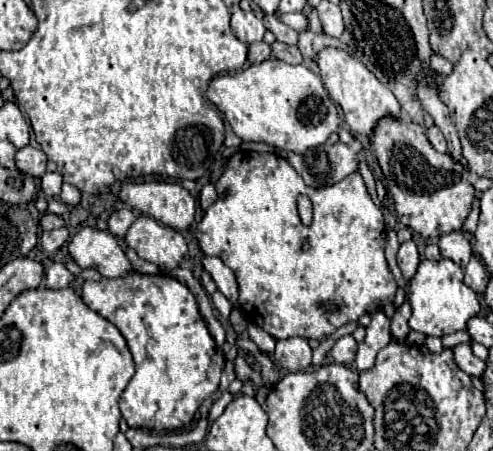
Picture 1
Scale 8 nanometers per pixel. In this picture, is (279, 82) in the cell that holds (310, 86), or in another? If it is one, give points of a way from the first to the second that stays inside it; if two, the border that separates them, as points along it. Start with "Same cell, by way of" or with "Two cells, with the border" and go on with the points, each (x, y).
Same cell, by way of (296, 87)

